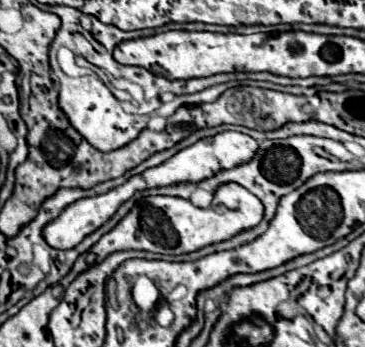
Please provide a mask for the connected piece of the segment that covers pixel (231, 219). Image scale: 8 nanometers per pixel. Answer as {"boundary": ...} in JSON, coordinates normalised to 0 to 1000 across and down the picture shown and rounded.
{"boundary":[[[655,530],[605,536],[589,553],[584,588],[573,599],[540,599],[501,571],[408,565],[375,582],[364,605],[249,715],[249,726],[266,738],[266,755],[282,755],[299,732],[326,720],[408,720],[430,732],[490,738],[638,686],[666,663],[699,657],[715,634],[721,634],[721,588],[710,582],[704,565],[693,565]]]}

